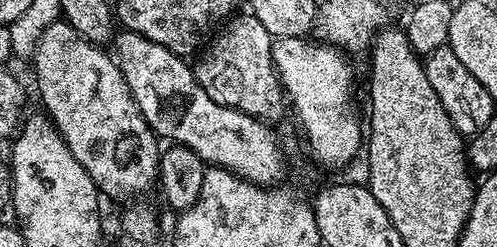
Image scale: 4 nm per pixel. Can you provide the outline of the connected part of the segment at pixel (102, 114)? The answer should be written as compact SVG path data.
M58 20L41 37L31 65L35 68L35 80L45 106L44 111L64 137L68 150L87 169L87 174L104 197L107 195L115 200L123 200L126 196L156 187L160 175L161 142L143 120L114 55L109 52L104 54L101 50L104 49L98 43L86 40L70 22Z

